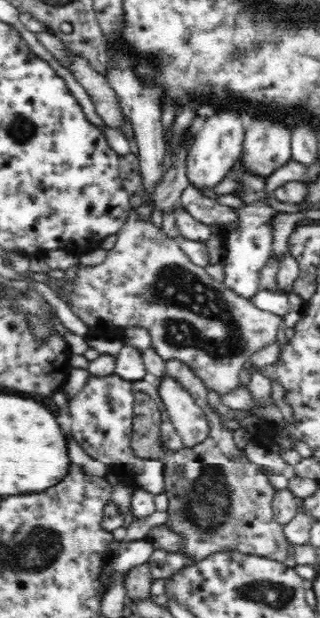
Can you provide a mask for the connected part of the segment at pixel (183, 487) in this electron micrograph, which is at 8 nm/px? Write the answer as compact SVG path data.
M179 360L166 361L165 374L181 383L185 390L204 410L211 425L209 437L193 449L173 453L163 450L160 445L160 415L153 410L148 400L138 395L134 400L132 418L132 449L139 457L160 458L166 463L165 492L167 514L165 526L175 531L182 538L182 547L178 554L199 562L206 556L221 551L239 551L244 555L268 557L284 563L291 552L287 551L288 540L282 532L283 526L272 514L273 487L265 471L248 462L244 452L235 446L235 428L215 412L215 406L207 402L207 388L185 364Z

